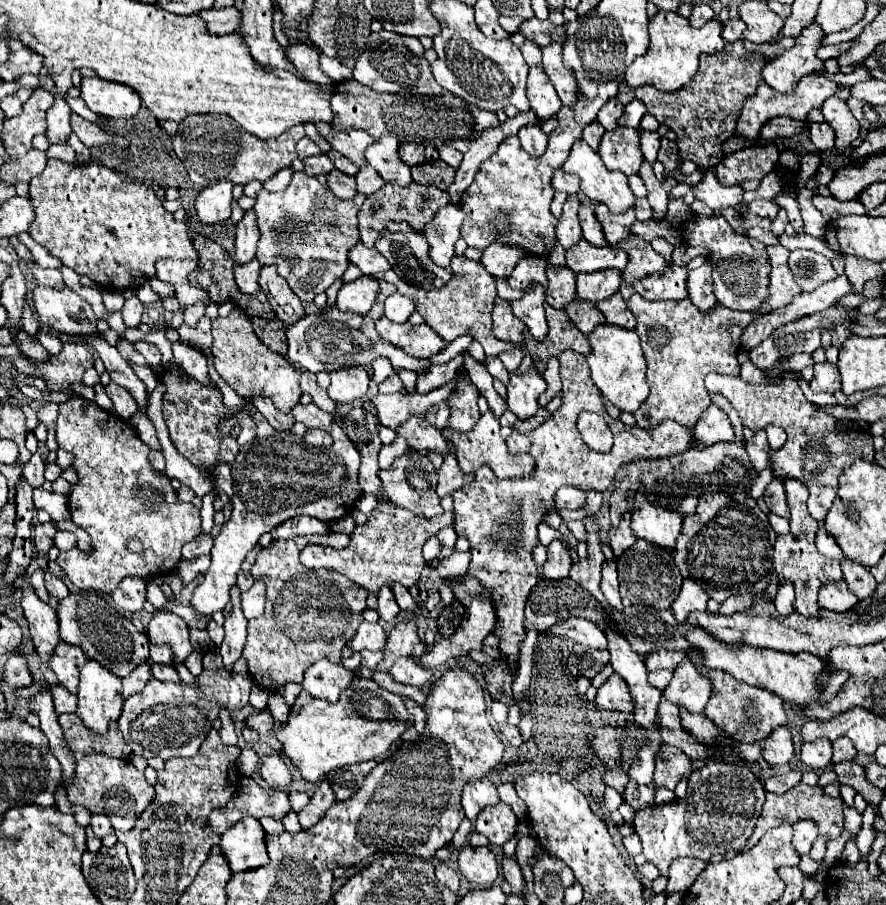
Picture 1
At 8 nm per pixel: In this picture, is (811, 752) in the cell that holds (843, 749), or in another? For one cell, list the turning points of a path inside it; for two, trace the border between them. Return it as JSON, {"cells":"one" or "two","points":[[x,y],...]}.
{"cells":"two","points":[[832,742],[832,765]]}

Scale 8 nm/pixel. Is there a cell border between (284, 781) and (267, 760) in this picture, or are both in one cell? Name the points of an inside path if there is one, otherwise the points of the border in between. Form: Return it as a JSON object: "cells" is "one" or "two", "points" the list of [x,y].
{"cells":"one","points":[[274,771]]}

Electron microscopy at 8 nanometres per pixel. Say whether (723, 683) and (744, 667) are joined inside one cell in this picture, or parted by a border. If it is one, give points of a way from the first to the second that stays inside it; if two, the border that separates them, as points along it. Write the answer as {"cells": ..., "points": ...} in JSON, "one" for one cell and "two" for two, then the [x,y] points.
{"cells":"two","points":[[691,648],[697,649],[702,653],[706,669],[722,670],[738,681],[776,693],[785,702]]}

